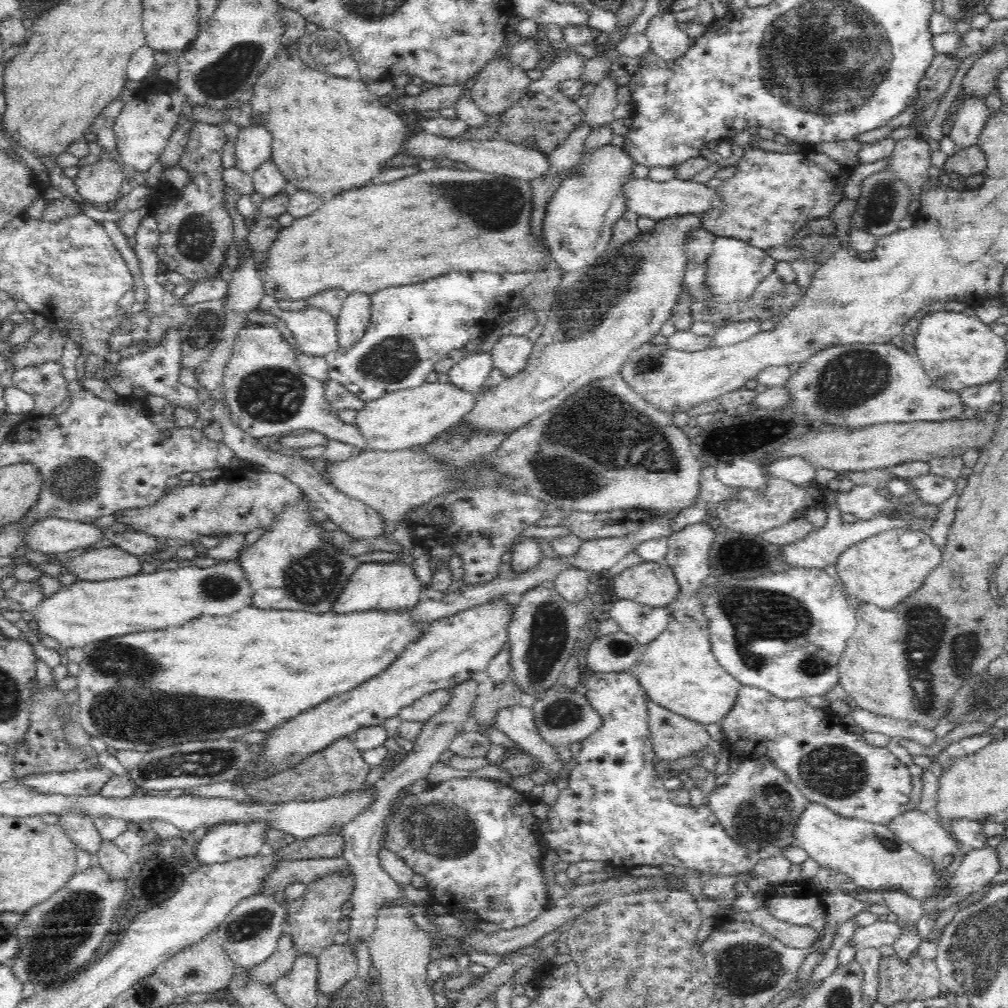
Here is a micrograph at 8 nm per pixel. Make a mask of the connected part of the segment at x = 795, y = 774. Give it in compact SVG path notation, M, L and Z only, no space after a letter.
M745 686L739 700L719 726L724 732L723 749L741 762L769 760L778 772L794 783L808 802L815 802L844 819L858 819L872 824L887 825L908 810L912 798L912 774L889 748L872 746L862 734L846 729L841 716L831 708L814 708L806 700L788 700L772 695L762 688Z

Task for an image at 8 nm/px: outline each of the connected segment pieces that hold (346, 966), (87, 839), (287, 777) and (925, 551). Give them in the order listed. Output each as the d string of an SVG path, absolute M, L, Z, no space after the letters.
M334 943L315 959L317 987L324 995L332 995L342 988L344 982L348 982L350 978L357 978L357 958L346 943Z
M64 815L59 817L59 825L76 845L77 850L84 850L95 860L103 838L97 831L92 817Z
M346 738L334 743L327 751L316 755L307 763L292 768L290 772L284 771L283 774L272 775L270 779L250 783L246 791L254 800L266 802L324 800L328 796L360 788L372 768L374 766L364 759L363 752L357 750Z
M900 526L884 529L849 545L844 552L840 552L834 565L848 596L856 596L862 602L888 609L920 588L928 574L939 568L943 555L928 531Z

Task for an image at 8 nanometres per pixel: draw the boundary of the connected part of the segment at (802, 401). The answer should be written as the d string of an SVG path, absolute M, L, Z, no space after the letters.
M893 342L870 344L844 344L827 348L811 356L788 381L787 388L793 390L793 403L789 408L806 412L810 421L826 421L830 426L866 427L881 423L924 422L947 423L966 422L961 393L946 392L928 378L923 362L916 352L909 354L902 346Z

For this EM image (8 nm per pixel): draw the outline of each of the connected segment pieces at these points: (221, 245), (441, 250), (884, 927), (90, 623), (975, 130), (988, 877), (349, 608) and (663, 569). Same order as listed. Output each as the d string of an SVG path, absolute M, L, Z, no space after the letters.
M197 122L192 126L190 136L188 136L186 154L182 158L180 167L190 171L193 174L189 184L180 192L181 195L176 196L173 200L170 198L162 198L162 202L158 202L156 198L152 198L152 206L154 206L153 218L159 228L159 242L157 244L157 257L162 264L168 266L168 270L176 272L187 283L194 286L198 283L214 284L216 280L222 280L220 271L226 258L228 258L228 250L234 245L234 226L232 218L230 218L227 210L222 206L225 194L222 192L225 182L223 181L223 152L225 144L228 142L221 127L212 126Z
M435 167L427 172L413 173L412 175L400 178L390 184L376 183L355 187L347 191L339 192L338 195L327 197L330 202L324 202L324 206L308 216L308 218L296 219L282 235L275 240L271 248L271 258L267 260L268 278L261 278L264 282L263 290L266 295L276 299L298 300L310 296L314 292L320 292L324 288L342 288L350 292L376 292L390 288L390 286L400 287L408 284L418 284L420 280L430 280L442 274L450 272L492 272L492 274L518 274L532 276L539 275L540 272L556 270L559 268L557 262L552 258L552 252L547 247L547 241L536 233L534 227L536 214L536 196L530 181L519 180L510 176L486 173L478 170L457 170L454 168Z
M877 920L865 927L858 926L847 944L855 948L856 952L857 950L864 950L864 948L878 949L884 944L892 945L898 936L900 936L898 923Z
M236 556L217 561L214 566L208 568L178 567L165 571L157 570L154 573L140 572L124 578L94 583L76 581L73 585L61 587L54 596L45 598L32 612L36 613L40 630L56 639L62 649L68 647L83 649L90 644L100 643L116 636L128 636L148 630L182 628L204 616L224 618L224 616L235 615L236 612L254 607L254 598L255 588L251 585L250 577L246 576L242 560Z
M970 99L961 106L949 135L956 145L954 156L978 144L981 128L989 113L984 100Z
M984 846L977 849L968 848L963 863L955 872L960 893L980 891L986 885L992 885L994 876L1003 869L998 851L995 847Z
M397 559L362 562L340 593L332 611L350 613L370 608L407 608L409 605L417 605L424 598L424 589L414 568L406 561Z
M645 561L624 569L616 577L613 592L620 598L653 607L674 602L681 591L675 569L662 561Z

